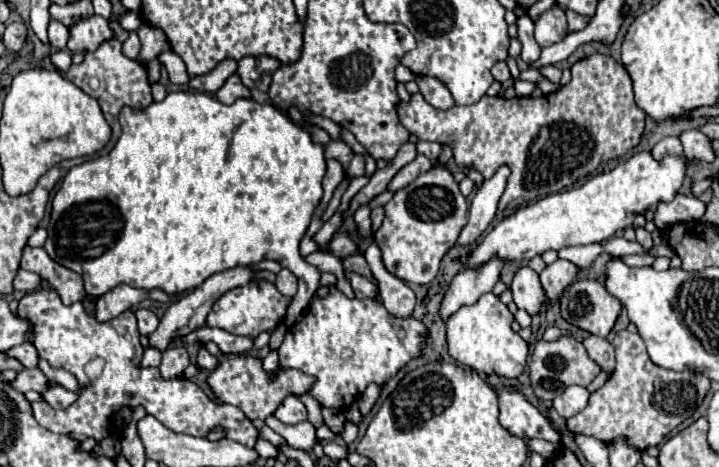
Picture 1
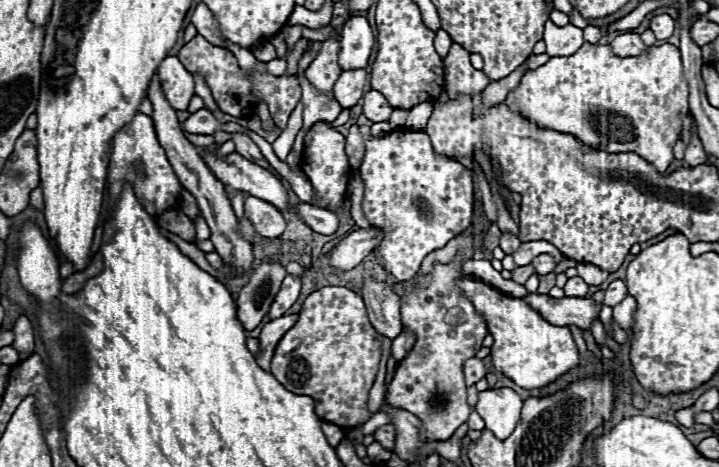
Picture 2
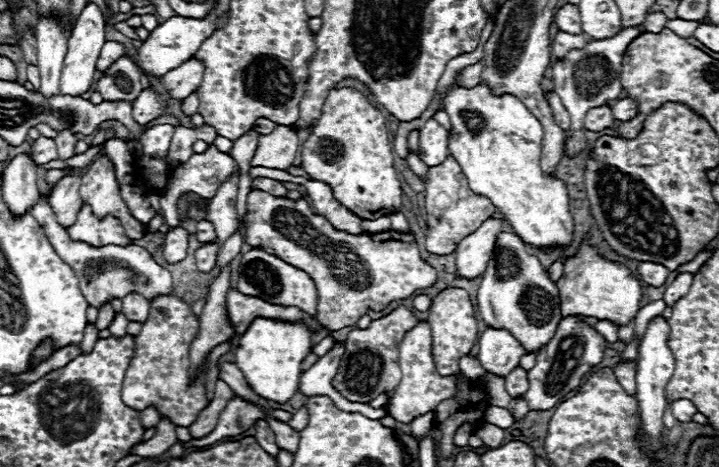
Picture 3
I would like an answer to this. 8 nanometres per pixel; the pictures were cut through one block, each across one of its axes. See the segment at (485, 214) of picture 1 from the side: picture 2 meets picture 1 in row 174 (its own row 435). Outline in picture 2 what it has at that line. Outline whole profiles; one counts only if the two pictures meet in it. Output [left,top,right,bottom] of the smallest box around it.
[476,388,522,440]

